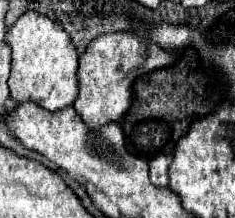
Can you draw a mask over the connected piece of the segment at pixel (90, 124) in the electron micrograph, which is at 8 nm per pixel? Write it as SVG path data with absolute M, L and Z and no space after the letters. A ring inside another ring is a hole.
M128 31L96 37L80 55L78 99L74 101L76 113L82 117L88 129L96 129L106 123L120 121L126 109L130 107L130 95L132 95L130 89L134 79L146 71L166 67L172 61L174 61L172 53L166 53L162 47L150 41L140 41Z

